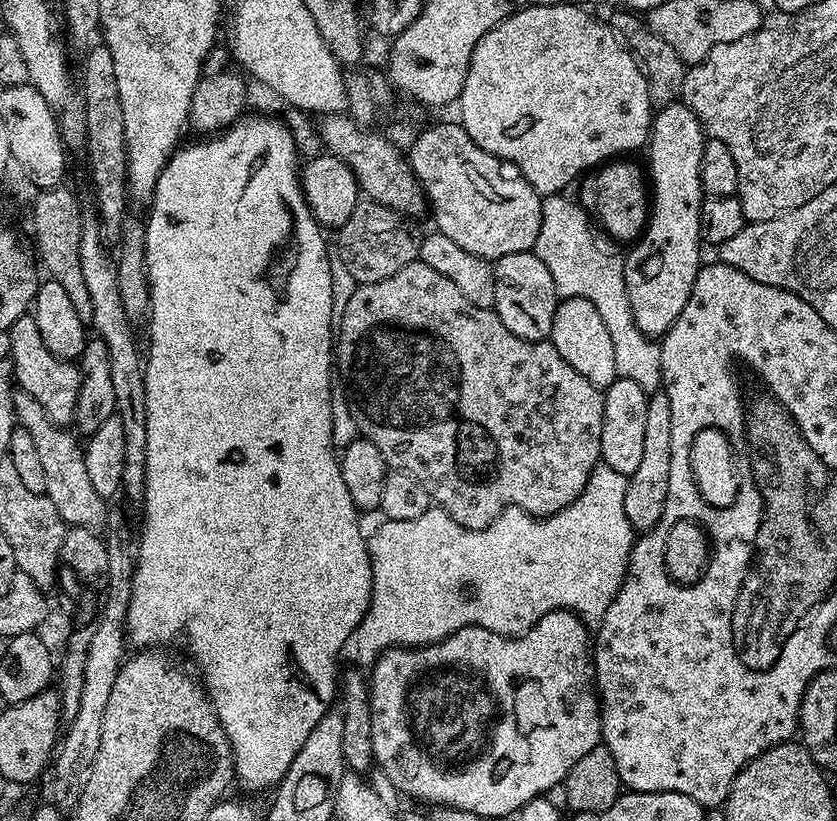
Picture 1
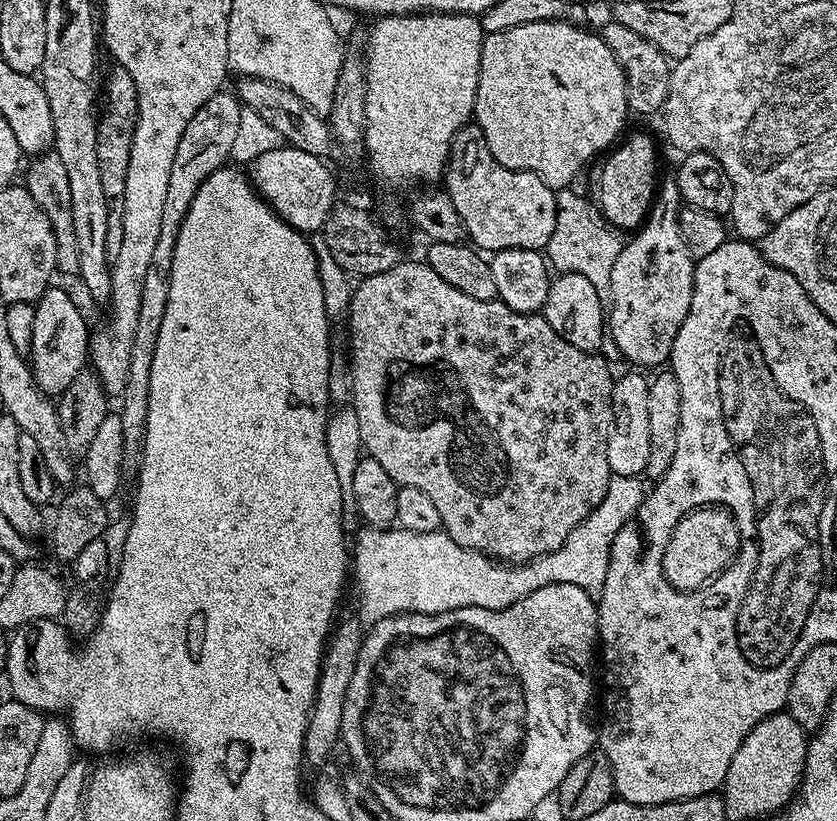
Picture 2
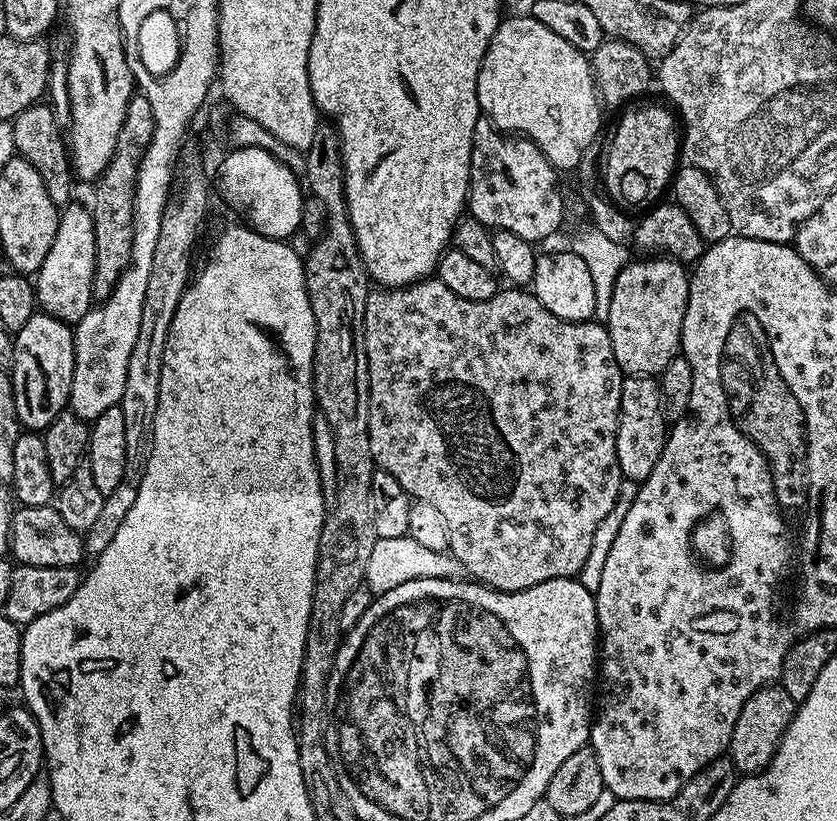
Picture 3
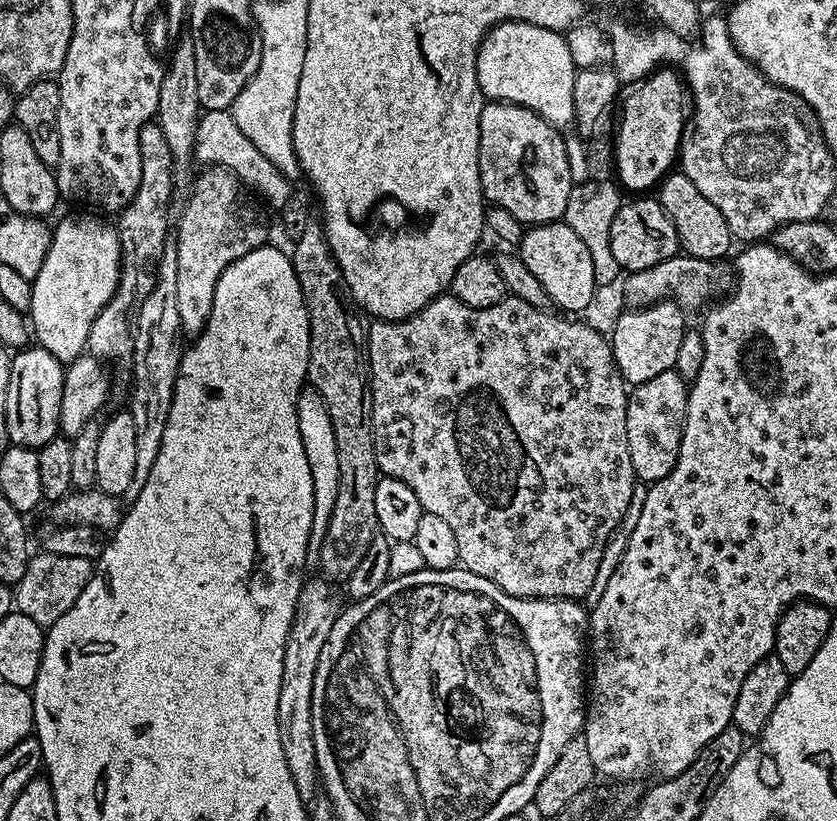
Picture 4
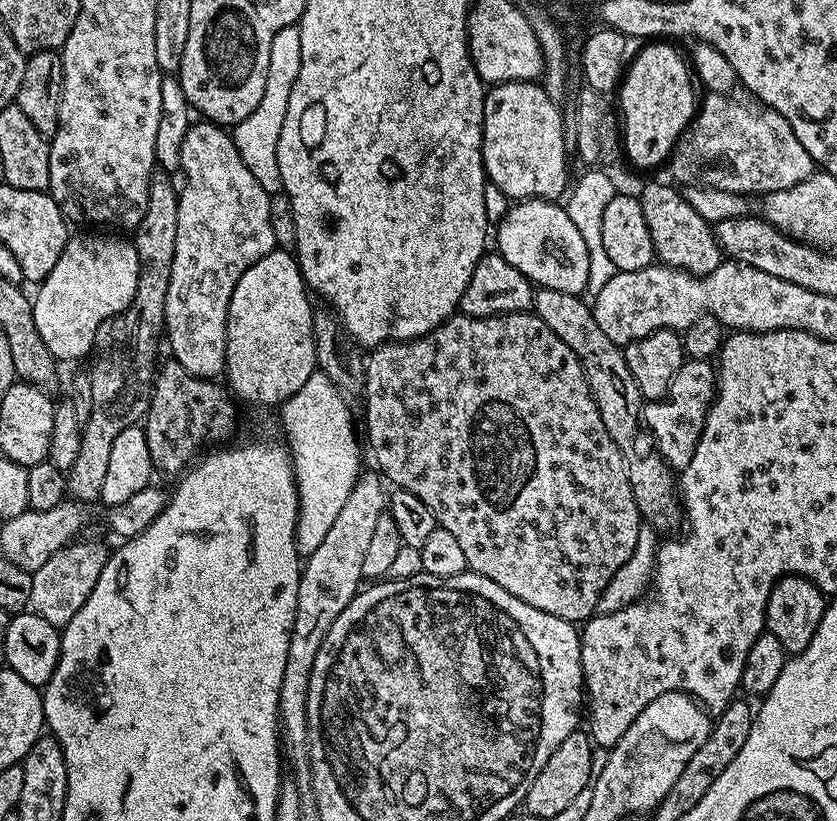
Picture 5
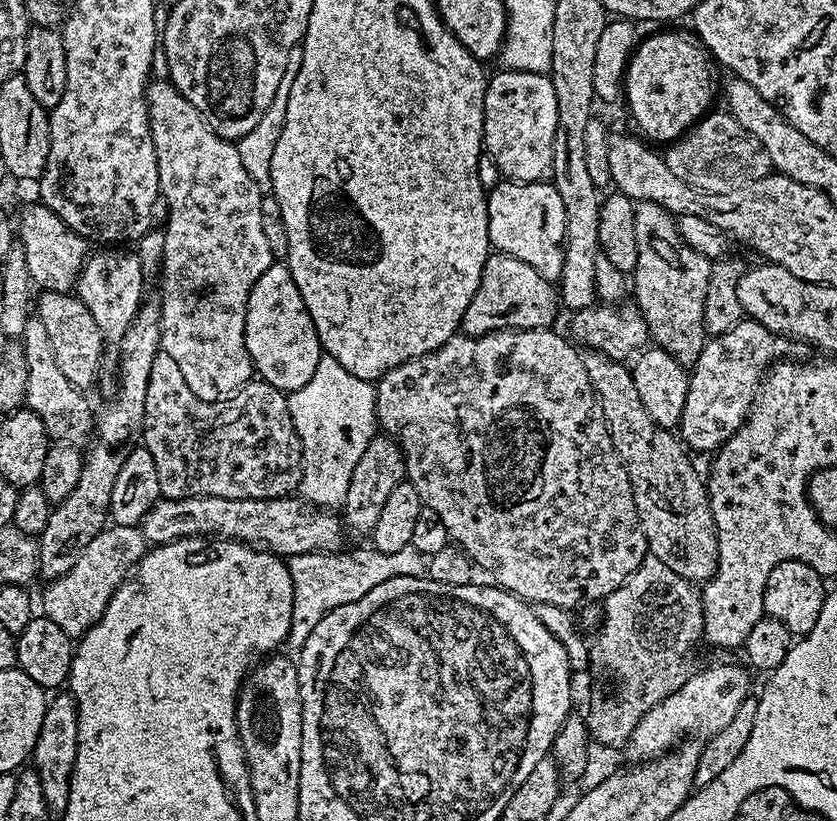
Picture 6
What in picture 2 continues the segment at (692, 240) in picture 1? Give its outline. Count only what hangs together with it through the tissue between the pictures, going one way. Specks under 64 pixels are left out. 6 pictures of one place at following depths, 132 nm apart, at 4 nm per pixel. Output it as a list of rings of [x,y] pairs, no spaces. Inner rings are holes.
[[[668,178],[668,181],[659,185],[658,191],[652,201],[652,207],[646,217],[646,223],[635,233],[636,236],[632,241],[625,243],[620,249],[618,259],[614,261],[614,270],[610,270],[610,286],[608,291],[610,293],[610,307],[606,312],[606,328],[610,333],[612,339],[618,346],[621,357],[626,361],[629,360],[629,365],[635,366],[640,370],[659,369],[661,366],[669,363],[672,355],[672,347],[674,346],[674,338],[678,338],[678,330],[682,326],[682,322],[686,322],[686,310],[690,310],[690,298],[692,297],[692,287],[694,286],[694,270],[696,269],[690,250],[686,246],[686,242],[682,238],[682,230],[680,229],[680,210],[682,201],[680,198],[680,191],[676,185],[675,179]]]

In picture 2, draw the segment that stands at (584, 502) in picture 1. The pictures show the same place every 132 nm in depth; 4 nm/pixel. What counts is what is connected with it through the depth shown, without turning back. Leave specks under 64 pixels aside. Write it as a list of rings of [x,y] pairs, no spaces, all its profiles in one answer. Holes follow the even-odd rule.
[[[613,476],[610,486],[606,490],[606,498],[601,504],[587,516],[587,518],[577,526],[570,534],[570,538],[566,538],[566,542],[556,552],[551,552],[546,556],[539,556],[538,559],[526,564],[506,564],[497,562],[491,556],[484,556],[481,552],[472,552],[469,548],[458,546],[458,542],[454,542],[448,533],[441,530],[431,532],[430,534],[414,534],[410,530],[402,530],[395,526],[385,530],[383,528],[361,527],[361,532],[356,536],[356,544],[350,548],[350,580],[356,583],[356,608],[358,611],[358,619],[364,626],[371,626],[382,622],[382,618],[390,618],[391,616],[400,616],[404,612],[417,612],[418,614],[438,614],[446,610],[458,610],[459,608],[469,608],[470,606],[478,606],[482,610],[502,610],[509,608],[514,602],[518,602],[522,598],[526,598],[526,594],[534,594],[534,590],[542,590],[542,586],[550,586],[551,584],[569,584],[570,586],[582,586],[582,590],[586,590],[594,598],[599,597],[602,586],[606,582],[606,570],[610,566],[610,546],[614,542],[614,534],[618,534],[618,530],[622,530],[622,526],[626,526],[626,522],[638,510],[638,506],[644,501],[646,495],[645,481],[638,476]]]

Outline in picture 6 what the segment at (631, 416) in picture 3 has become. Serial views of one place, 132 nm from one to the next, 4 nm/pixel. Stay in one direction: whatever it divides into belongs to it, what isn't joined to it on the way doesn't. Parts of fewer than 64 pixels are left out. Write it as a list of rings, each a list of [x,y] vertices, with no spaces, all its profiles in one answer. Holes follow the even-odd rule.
[[[751,318],[740,320],[738,326],[726,330],[726,334],[705,339],[698,362],[690,368],[686,406],[682,406],[678,425],[679,439],[693,453],[715,453],[744,425],[756,393],[760,391],[762,373],[781,355],[784,344],[776,333]]]

